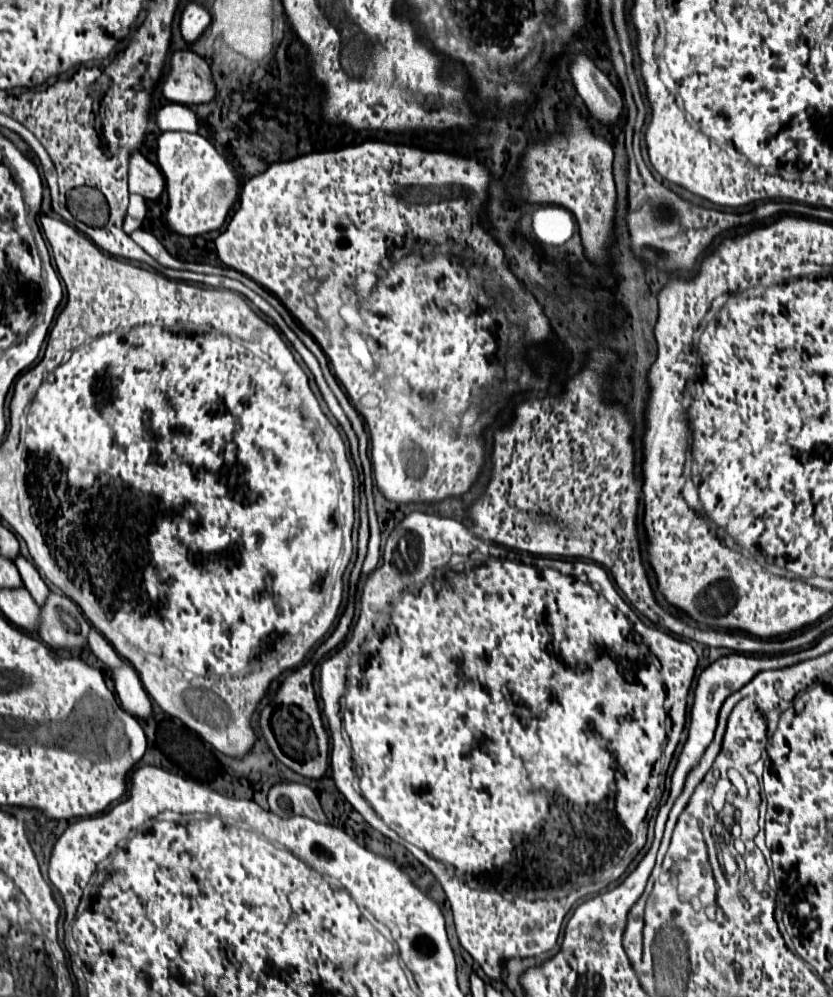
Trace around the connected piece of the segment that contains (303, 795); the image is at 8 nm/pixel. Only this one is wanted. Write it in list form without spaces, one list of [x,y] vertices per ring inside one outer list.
[[[300,783],[274,785],[268,793],[268,805],[272,813],[284,819],[294,815],[304,815],[312,821],[328,825],[328,819],[320,807],[316,793],[306,785],[300,785]]]

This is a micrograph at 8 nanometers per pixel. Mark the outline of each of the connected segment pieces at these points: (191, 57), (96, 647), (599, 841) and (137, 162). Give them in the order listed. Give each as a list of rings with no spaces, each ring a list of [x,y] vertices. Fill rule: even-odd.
[[[176,51],[170,73],[162,81],[162,93],[166,99],[182,105],[210,103],[216,97],[210,65],[194,51]]]
[[[92,629],[90,631],[90,637],[88,637],[88,643],[90,643],[90,649],[92,649],[92,653],[108,667],[108,669],[116,669],[116,667],[120,667],[124,661],[122,661],[122,657],[118,659],[118,653],[114,651],[114,647],[96,631],[96,629]]]
[[[420,511],[410,513],[390,533],[382,553],[382,565],[378,565],[367,577],[361,595],[360,616],[353,629],[352,639],[344,645],[343,652],[338,650],[320,665],[320,695],[331,738],[330,767],[334,771],[334,781],[344,799],[372,828],[392,841],[406,841],[411,854],[434,873],[452,905],[460,945],[474,957],[476,963],[480,963],[490,979],[500,981],[504,961],[514,957],[536,957],[552,951],[558,943],[566,913],[580,899],[600,893],[616,881],[616,863],[620,877],[636,853],[644,847],[652,812],[646,816],[646,811],[656,800],[658,785],[666,775],[668,763],[672,761],[680,741],[686,719],[686,697],[694,679],[698,657],[688,643],[654,627],[646,627],[630,605],[616,593],[610,577],[596,571],[596,563],[534,557],[530,553],[486,543],[460,521]],[[642,643],[646,643],[658,659],[652,653],[646,653],[648,647],[642,647]],[[666,697],[672,703],[669,711],[672,731],[668,735],[668,745],[664,709]],[[636,763],[640,763],[642,771],[636,771]]]
[[[132,153],[130,157],[130,193],[138,193],[144,199],[158,199],[164,191],[162,171],[148,161],[142,153]]]

